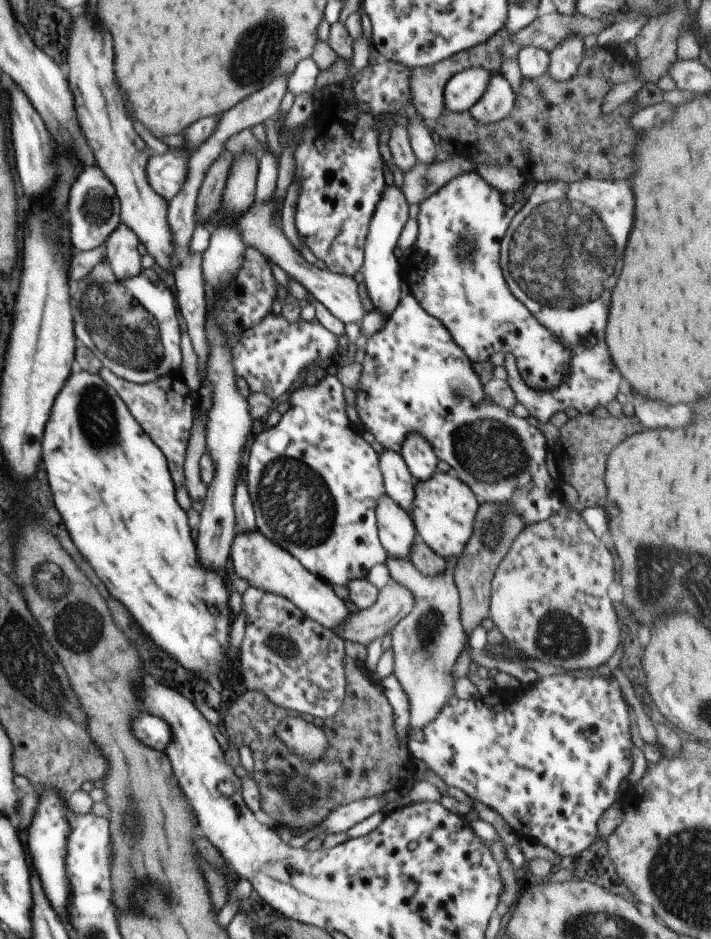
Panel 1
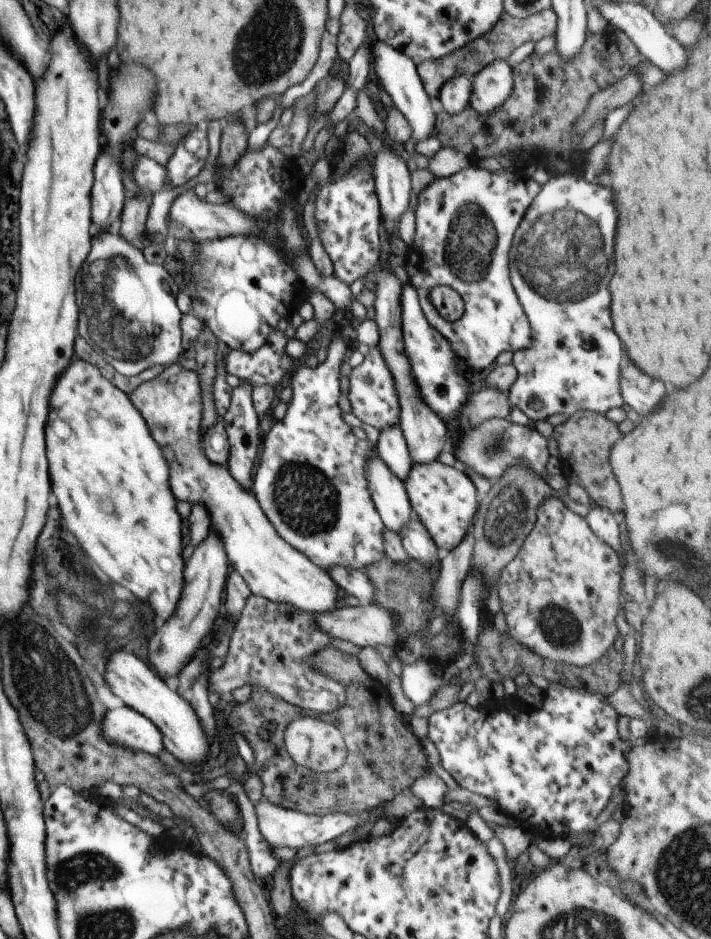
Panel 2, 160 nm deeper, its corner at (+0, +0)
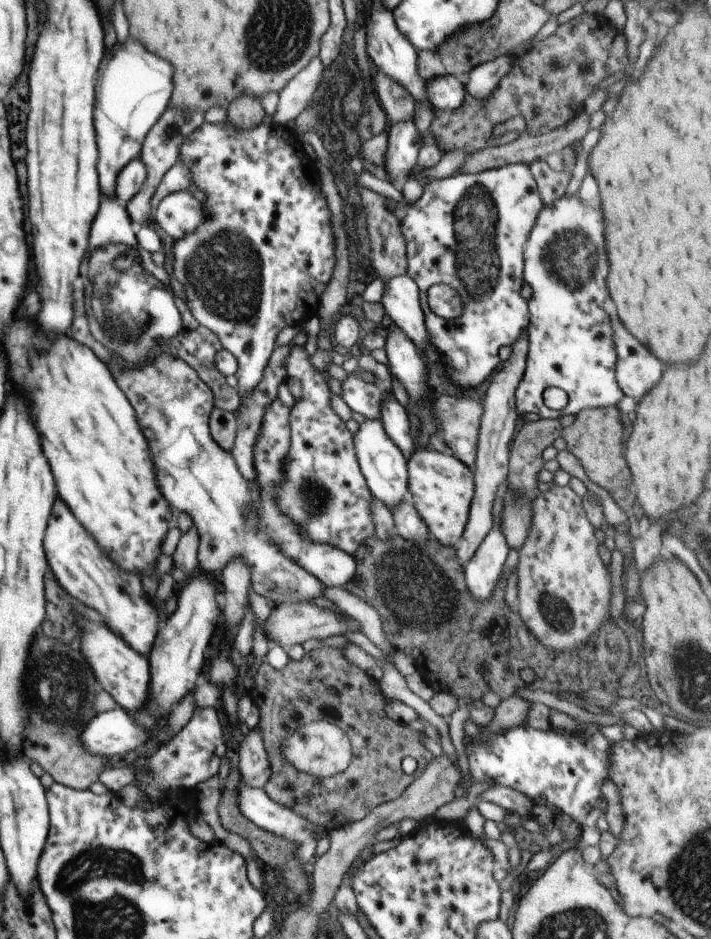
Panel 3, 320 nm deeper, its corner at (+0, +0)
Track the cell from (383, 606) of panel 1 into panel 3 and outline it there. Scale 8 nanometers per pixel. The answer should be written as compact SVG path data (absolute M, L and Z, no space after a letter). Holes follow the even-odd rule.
M306 602L282 603L270 613L265 621L265 636L272 645L280 645L288 650L294 644L304 644L310 638L323 639L330 636L344 635L346 631L360 629L359 623L346 614L335 613L330 609L320 608L314 604Z

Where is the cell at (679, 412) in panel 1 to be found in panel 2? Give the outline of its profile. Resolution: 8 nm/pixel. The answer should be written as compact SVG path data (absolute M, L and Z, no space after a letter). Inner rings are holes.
M628 362L620 371L620 388L623 402L644 416L656 410L666 394L662 392L660 380L640 372L640 368L636 368L632 362Z

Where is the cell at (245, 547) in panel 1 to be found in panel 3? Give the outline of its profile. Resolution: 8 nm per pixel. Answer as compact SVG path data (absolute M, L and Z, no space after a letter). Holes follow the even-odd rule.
M161 353L158 355L153 362L150 362L150 364L144 364L144 366L140 366L139 368L125 368L123 367L124 362L122 362L122 365L118 364L118 362L110 362L108 364L108 368L110 368L110 372L112 372L112 376L116 376L116 384L118 384L118 388L128 396L128 400L130 400L130 404L132 404L132 408L136 410L136 416L138 416L138 424L140 424L140 428L142 428L142 432L144 432L144 436L148 436L148 444L150 444L150 448L152 448L152 462L156 464L156 478L158 478L158 486L160 486L160 492L162 492L162 496L166 498L166 502L169 503L169 507L172 508L172 510L178 510L178 512L186 512L192 516L192 520L194 521L195 527L197 528L200 540L199 540L199 545L198 545L198 550L197 550L197 555L198 555L198 562L199 562L199 568L201 572L203 571L204 573L210 572L220 572L230 562L230 560L235 559L236 557L242 559L249 567L251 570L251 583L253 584L253 590L258 593L260 596L264 596L264 598L271 598L274 600L276 606L278 604L282 603L299 603L299 602L306 602L309 600L312 600L312 598L316 598L318 596L323 596L323 588L326 587L318 580L318 577L312 576L309 572L306 572L296 561L293 561L292 559L289 559L288 557L285 556L285 554L277 547L277 545L273 542L270 541L268 537L262 535L259 532L259 496L260 496L260 491L259 491L259 486L257 485L257 481L254 480L252 482L248 482L240 474L240 471L238 470L238 467L236 466L234 457L231 455L231 451L227 451L226 449L223 449L214 439L213 436L211 435L210 429L209 429L209 418L212 412L212 409L215 407L215 396L213 395L212 390L210 390L210 387L198 376L198 373L185 361L182 360L180 357L175 357L172 353Z

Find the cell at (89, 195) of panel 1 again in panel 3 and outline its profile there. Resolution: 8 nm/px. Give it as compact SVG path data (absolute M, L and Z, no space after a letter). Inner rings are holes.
M132 38L118 42L104 56L96 82L96 112L93 112L100 150L98 174L104 194L115 194L119 172L141 154L148 132L168 108L172 96L172 72L172 64L168 64L168 60L148 52Z

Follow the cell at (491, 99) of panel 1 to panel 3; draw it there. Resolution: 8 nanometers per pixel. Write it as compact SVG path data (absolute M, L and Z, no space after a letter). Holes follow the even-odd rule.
M510 54L500 56L495 60L474 67L469 73L470 80L466 86L467 95L478 100L486 100L496 90L500 80L510 72L512 57Z

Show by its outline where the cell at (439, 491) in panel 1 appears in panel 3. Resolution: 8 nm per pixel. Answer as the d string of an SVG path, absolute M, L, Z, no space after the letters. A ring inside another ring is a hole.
M417 448L407 459L409 501L418 511L421 519L428 527L429 533L434 539L440 541L444 546L456 546L459 538L464 532L469 519L469 510L475 493L475 482L473 471L470 470L461 460L458 460L452 453L438 452L434 448Z

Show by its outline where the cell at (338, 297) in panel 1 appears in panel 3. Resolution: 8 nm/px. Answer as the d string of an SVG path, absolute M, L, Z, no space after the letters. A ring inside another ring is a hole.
M176 191L165 196L152 214L152 223L165 230L172 238L179 239L194 232L205 221L202 203L192 193Z

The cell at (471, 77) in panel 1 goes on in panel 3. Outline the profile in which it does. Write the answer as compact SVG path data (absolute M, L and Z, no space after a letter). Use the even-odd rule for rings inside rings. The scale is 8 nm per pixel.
M440 76L425 82L426 94L433 109L454 112L460 108L467 95L467 88L454 76Z

